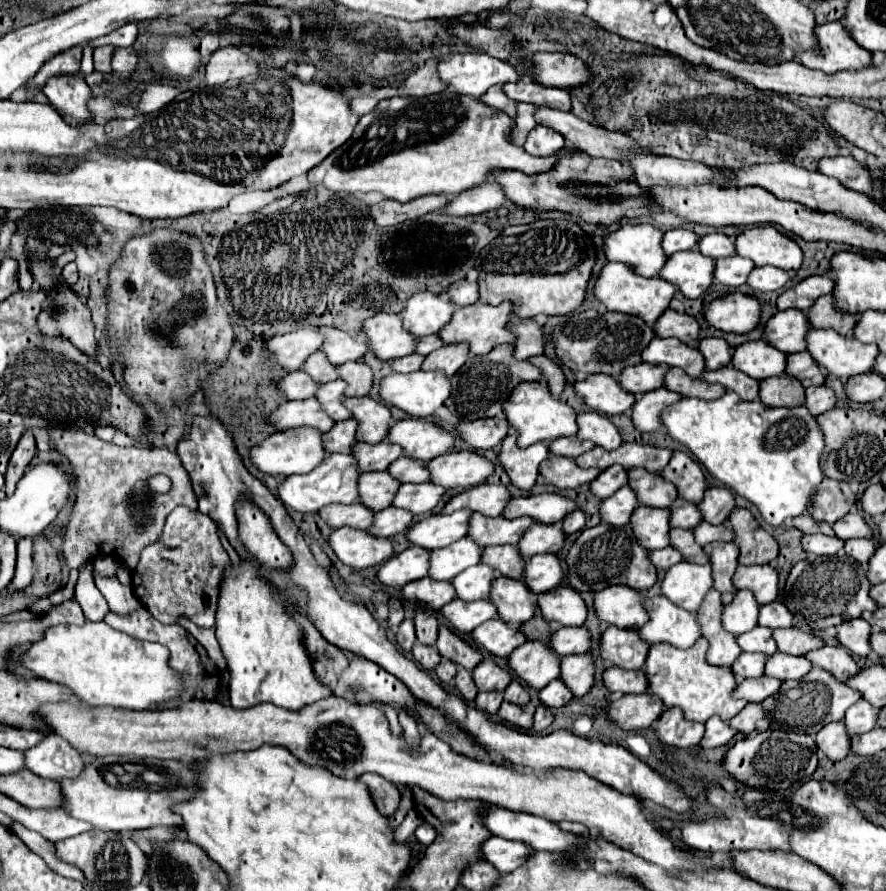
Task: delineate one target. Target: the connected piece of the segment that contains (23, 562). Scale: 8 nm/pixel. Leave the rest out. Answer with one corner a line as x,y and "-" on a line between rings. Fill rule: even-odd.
20,538
18,540
18,562
16,562
16,574
8,586
8,594
24,590
34,576
34,566
32,566
32,540
30,538

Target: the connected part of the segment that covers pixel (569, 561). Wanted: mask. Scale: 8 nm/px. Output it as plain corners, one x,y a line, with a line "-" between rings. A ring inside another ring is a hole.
600,522
594,528
584,528
572,542
566,554
566,578
568,584
578,592
598,592
614,584
644,590
656,582
656,570
650,566
650,562
646,562
646,550
634,542
630,524
616,528

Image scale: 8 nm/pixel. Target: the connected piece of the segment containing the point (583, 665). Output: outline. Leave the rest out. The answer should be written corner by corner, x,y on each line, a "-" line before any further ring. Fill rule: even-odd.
590,654
560,658
560,676
574,696
584,696
594,684
594,662

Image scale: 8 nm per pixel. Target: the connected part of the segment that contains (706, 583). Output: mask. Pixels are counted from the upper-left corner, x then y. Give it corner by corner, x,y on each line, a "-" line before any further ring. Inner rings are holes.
678,562
670,570
666,570
660,588
662,596
666,596
672,604
688,612
696,612
702,604
702,598
712,588
712,570
708,564
700,566

